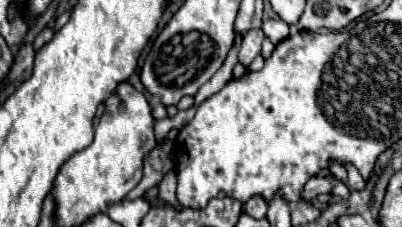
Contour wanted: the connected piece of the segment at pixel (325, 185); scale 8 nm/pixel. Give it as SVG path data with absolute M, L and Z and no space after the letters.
M316 176L316 178L310 178L306 182L300 198L306 200L306 202L312 202L318 194L330 194L330 190L332 190L332 178L320 178L320 176Z

